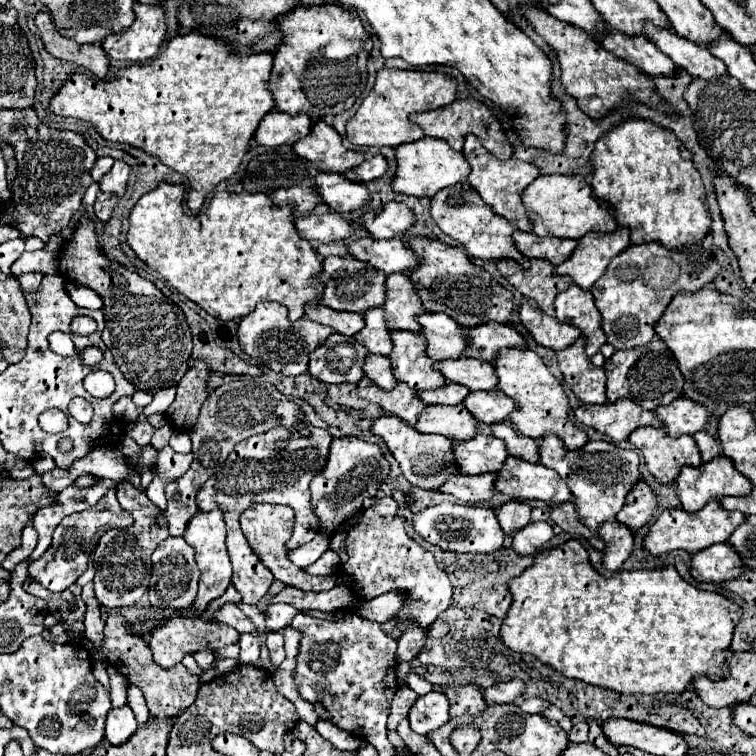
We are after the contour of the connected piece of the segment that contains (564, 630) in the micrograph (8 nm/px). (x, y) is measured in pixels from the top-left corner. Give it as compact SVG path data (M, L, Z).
M580 540L542 552L536 562L508 582L514 602L502 622L502 642L550 664L566 678L608 688L618 694L684 692L696 676L720 680L728 676L726 652L742 608L718 592L706 592L688 584L674 566L660 570L620 570L610 578L598 574Z

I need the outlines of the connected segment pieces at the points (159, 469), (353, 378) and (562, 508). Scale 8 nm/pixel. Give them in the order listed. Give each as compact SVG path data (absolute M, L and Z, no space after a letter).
M170 446L162 448L160 454L158 454L158 462L156 462L156 468L154 468L154 478L150 482L150 486L146 488L146 494L148 498L164 510L166 506L166 496L164 496L164 488L170 480L176 480L180 476L186 474L186 470L190 468L190 460L192 460L192 454L178 454L174 452Z
M332 334L310 356L310 374L328 384L360 382L368 350L350 336Z
M564 502L564 504L554 506L550 516L552 516L552 520L554 520L564 532L574 534L574 536L584 536L596 550L604 550L604 540L598 538L598 536L594 536L594 532L590 532L590 530L582 524L582 520L580 520L580 516L578 516L578 512L576 512L576 508L574 508L572 502Z

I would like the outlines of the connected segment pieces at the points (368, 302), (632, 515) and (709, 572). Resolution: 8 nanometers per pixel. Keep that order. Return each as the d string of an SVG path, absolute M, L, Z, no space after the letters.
M328 256L322 262L320 280L324 282L324 298L322 302L334 310L348 310L364 314L368 308L386 304L386 274L370 264L356 260L354 256Z
M640 480L636 488L632 488L632 492L628 494L628 500L624 508L616 514L616 520L626 524L630 530L638 530L650 522L650 518L658 510L658 504L660 500L654 490L644 480Z
M728 542L708 546L706 550L694 554L690 562L690 572L696 582L714 586L722 586L728 580L736 580L746 570L748 568L744 566L740 554Z

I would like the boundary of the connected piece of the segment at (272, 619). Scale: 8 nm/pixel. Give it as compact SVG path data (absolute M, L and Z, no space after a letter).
M272 604L266 610L266 630L282 630L292 616L296 616L296 608L290 604Z

